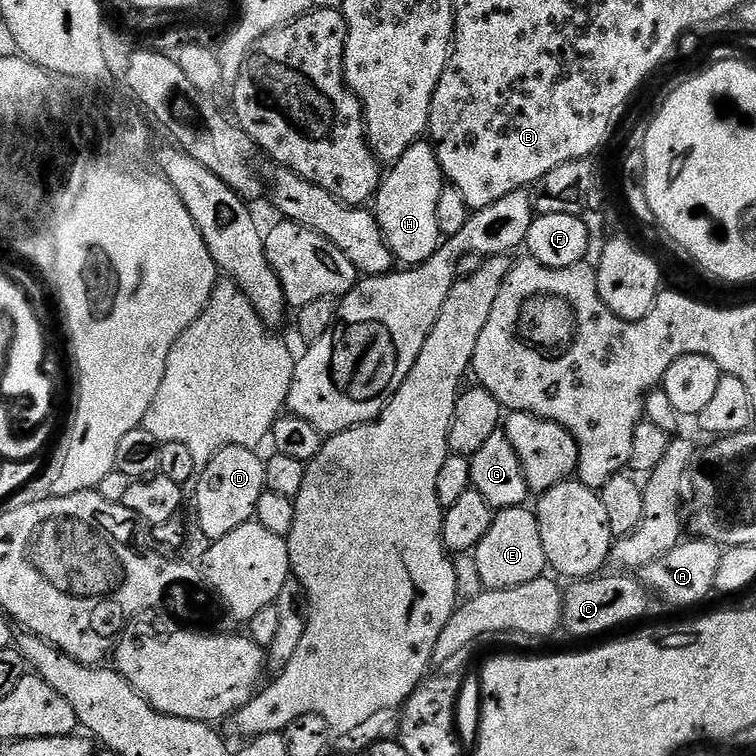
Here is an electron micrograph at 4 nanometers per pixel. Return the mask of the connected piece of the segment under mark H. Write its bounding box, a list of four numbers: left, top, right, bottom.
[373,138,446,267]

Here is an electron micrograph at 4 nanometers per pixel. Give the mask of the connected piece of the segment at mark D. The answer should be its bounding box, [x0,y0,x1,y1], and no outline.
[195,446,266,541]

